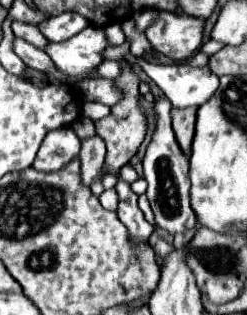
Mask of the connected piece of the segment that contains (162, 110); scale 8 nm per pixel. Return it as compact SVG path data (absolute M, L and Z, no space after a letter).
M159 95L155 99L155 133L143 159L143 173L145 181L149 183L147 197L155 213L155 225L171 235L193 229L197 219L189 205L189 159L183 155L175 141L175 133L171 129L171 103L165 95Z

